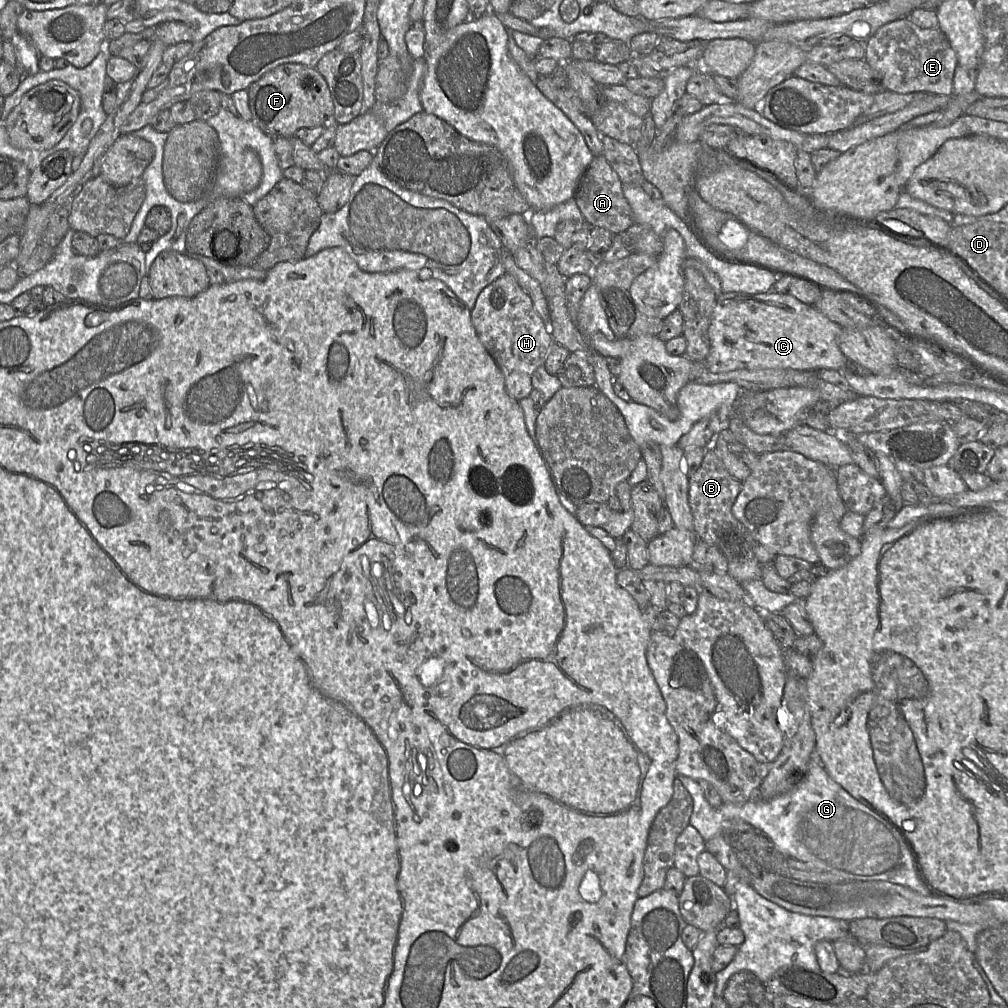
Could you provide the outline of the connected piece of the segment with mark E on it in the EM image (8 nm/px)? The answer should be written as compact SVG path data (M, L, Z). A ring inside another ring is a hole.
M904 17L880 27L865 42L865 48L864 60L881 75L884 90L911 95L952 95L957 55L938 27L922 29Z

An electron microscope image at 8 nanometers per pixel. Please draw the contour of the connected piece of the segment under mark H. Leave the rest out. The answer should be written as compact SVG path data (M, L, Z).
M507 272L486 286L478 295L471 320L476 333L501 369L507 393L517 401L533 390L532 374L544 365L554 343L548 325L534 308L531 297Z

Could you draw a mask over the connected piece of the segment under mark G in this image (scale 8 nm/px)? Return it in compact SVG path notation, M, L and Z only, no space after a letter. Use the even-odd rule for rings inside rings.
M814 752L811 755L811 760L809 764L809 769L806 774L804 780L792 791L789 791L785 794L779 795L775 798L765 800L760 798L756 795L754 798L744 802L744 803L722 803L719 807L711 806L708 801L706 800L702 787L700 784L687 776L677 775L678 779L681 780L685 788L690 793L692 800L693 800L693 811L690 817L689 824L692 825L700 835L703 837L705 842L710 840L711 838L723 834L724 831L728 828L728 823L732 823L731 820L742 820L751 824L753 827L758 829L762 832L769 840L777 847L777 849L784 855L802 861L808 865L813 866L815 869L831 873L839 878L845 878L846 880L861 880L861 881L869 881L869 880L881 880L881 881L888 881L894 884L905 886L919 894L922 895L929 895L928 889L925 887L924 883L919 879L916 866L914 861L913 853L903 837L900 830L892 824L888 819L874 811L873 809L869 808L865 804L861 803L857 799L855 799L852 795L850 795L844 788L842 788L838 783L836 783L827 773L826 769L822 766L819 761L818 755Z

